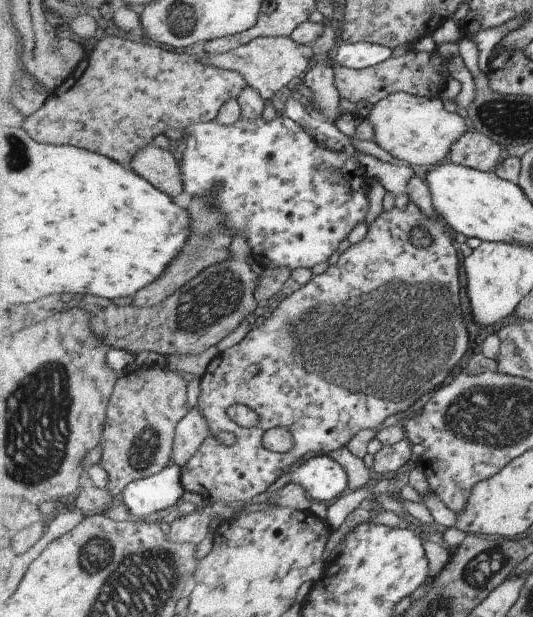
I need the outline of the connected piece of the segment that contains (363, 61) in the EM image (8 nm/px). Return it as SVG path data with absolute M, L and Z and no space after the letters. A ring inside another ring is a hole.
M344 43L335 51L333 60L339 67L367 69L391 59L392 49L372 43Z

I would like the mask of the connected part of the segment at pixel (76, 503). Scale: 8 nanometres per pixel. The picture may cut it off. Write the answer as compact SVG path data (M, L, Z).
M89 472L81 476L79 491L70 500L71 508L85 510L88 514L98 514L107 510L113 502L118 500L111 494L109 487L97 488L91 480Z

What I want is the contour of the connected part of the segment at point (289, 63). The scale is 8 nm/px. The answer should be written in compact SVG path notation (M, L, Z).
M290 37L254 39L250 44L227 52L227 54L206 55L199 58L199 62L239 72L243 79L261 94L264 100L273 99L281 88L288 87L295 78L299 78L309 68L309 64L314 62L312 46L295 43Z

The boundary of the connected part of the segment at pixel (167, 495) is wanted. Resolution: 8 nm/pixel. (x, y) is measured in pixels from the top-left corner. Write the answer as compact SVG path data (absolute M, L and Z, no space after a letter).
M172 462L161 472L127 486L120 499L131 510L133 520L144 520L161 510L169 510L186 491L181 484L183 469Z

